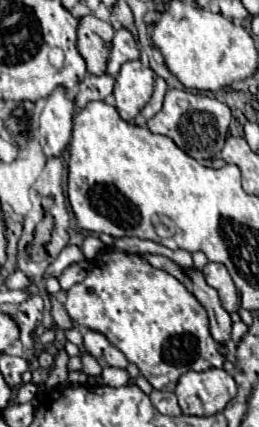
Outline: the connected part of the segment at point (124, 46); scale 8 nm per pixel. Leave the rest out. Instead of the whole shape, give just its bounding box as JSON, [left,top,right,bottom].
[108,28,140,76]

